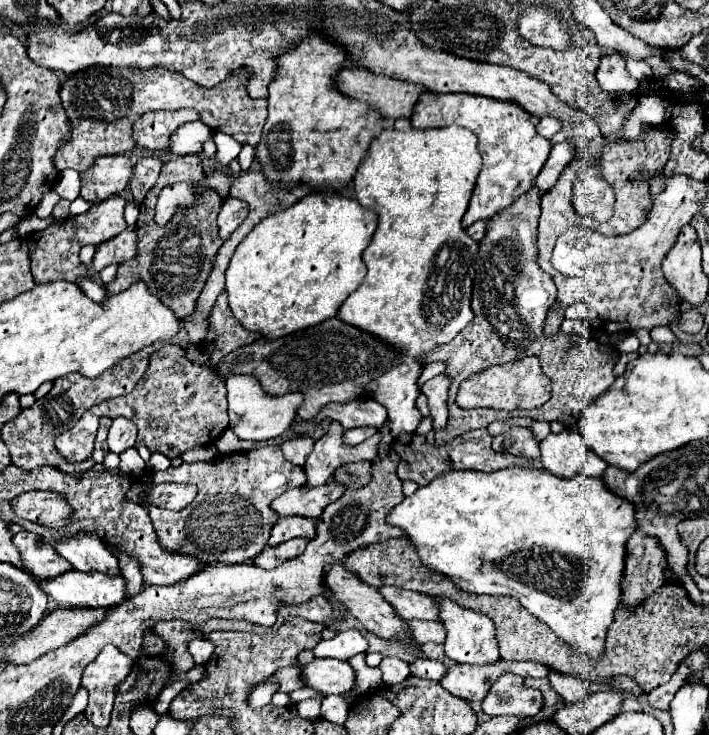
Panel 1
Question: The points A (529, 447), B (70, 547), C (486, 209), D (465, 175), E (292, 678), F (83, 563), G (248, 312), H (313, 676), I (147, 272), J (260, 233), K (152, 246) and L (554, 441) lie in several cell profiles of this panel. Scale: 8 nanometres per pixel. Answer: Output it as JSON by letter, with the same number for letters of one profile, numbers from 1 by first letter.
{"A":1,"B":2,"C":3,"D":4,"E":5,"F":2,"G":6,"H":7,"I":8,"J":6,"K":8,"L":9}

